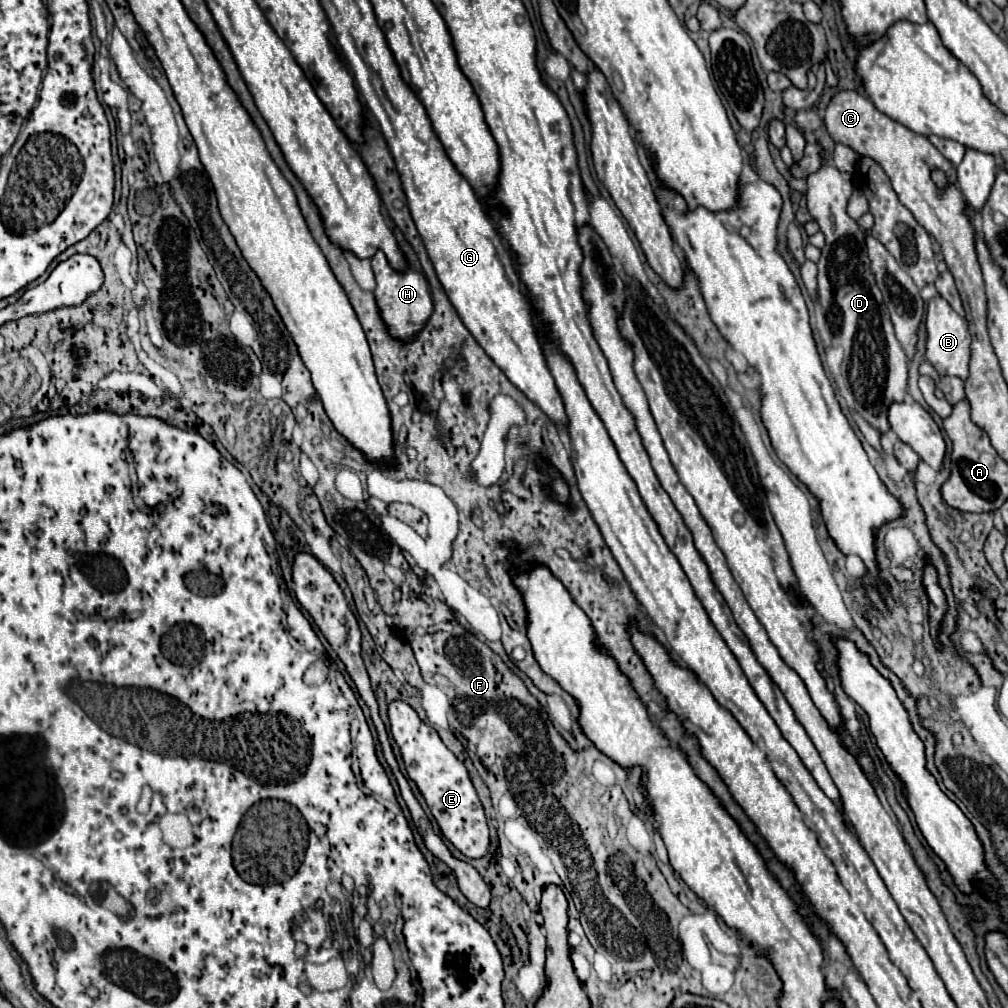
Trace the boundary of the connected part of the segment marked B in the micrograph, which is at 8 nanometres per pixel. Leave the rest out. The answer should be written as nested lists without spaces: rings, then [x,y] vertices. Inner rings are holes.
[[[939,294],[929,300],[927,306],[927,354],[925,358],[935,366],[935,370],[941,376],[959,376],[967,378],[969,376],[969,356],[971,356],[971,334],[967,328],[967,320],[961,318],[945,298]]]

